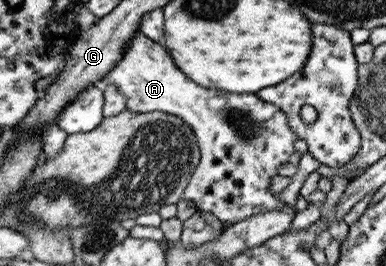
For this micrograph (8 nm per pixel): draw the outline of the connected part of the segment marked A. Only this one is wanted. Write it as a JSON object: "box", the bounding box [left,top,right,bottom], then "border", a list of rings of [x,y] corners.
{"box":[94,31,298,225],"border":[[[140,31],[136,32],[136,36],[127,45],[124,58],[94,86],[105,88],[113,85],[120,88],[127,97],[127,108],[130,111],[166,112],[183,119],[192,128],[197,137],[197,145],[201,149],[201,158],[189,184],[182,192],[182,198],[191,200],[198,210],[210,212],[217,220],[232,225],[261,212],[279,210],[284,205],[281,193],[269,191],[269,182],[283,165],[289,163],[289,157],[296,152],[294,146],[298,136],[288,125],[286,114],[279,107],[261,100],[256,93],[221,92],[217,88],[203,88],[191,82],[175,66],[175,61],[171,60],[171,55],[163,45],[140,34]]]}

